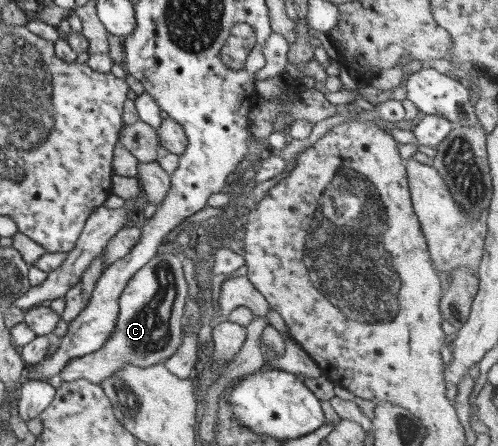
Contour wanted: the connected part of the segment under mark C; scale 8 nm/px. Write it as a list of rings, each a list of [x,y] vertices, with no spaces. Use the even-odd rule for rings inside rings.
[[[157,252],[126,282],[117,301],[117,318],[109,338],[95,352],[67,361],[58,377],[68,382],[84,379],[100,384],[127,363],[148,367],[168,359],[181,344],[181,318],[187,295],[179,256]]]

